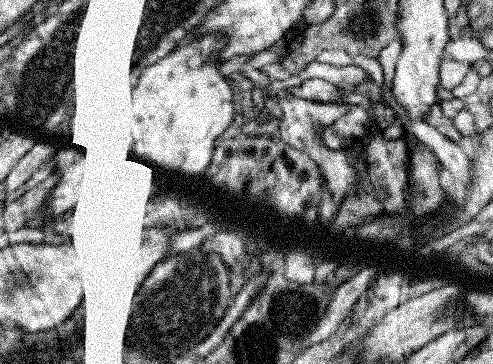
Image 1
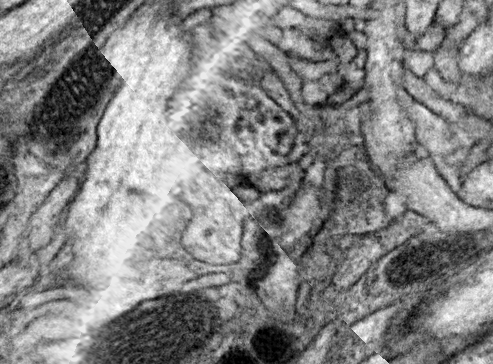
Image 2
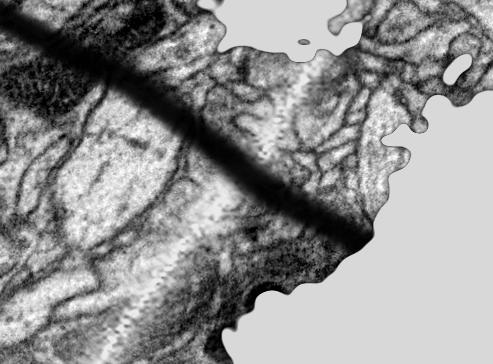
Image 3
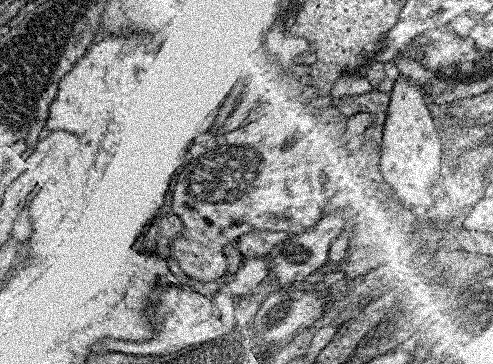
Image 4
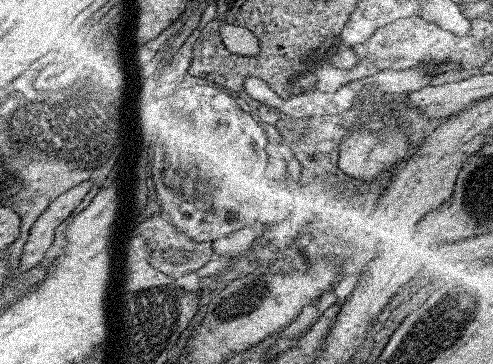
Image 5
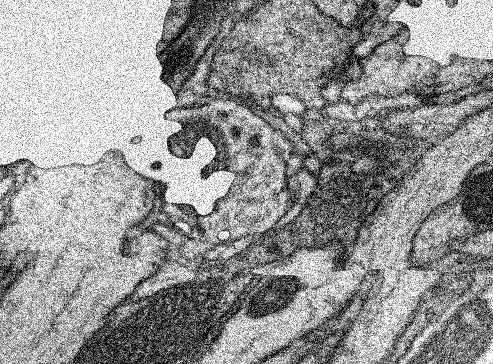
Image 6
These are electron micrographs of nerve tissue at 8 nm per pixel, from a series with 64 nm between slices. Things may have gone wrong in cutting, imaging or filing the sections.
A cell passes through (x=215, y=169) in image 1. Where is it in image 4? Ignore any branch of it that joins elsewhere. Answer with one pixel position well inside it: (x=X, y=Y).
(x=262, y=172)

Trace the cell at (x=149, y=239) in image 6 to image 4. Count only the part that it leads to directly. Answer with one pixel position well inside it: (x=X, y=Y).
(x=188, y=320)

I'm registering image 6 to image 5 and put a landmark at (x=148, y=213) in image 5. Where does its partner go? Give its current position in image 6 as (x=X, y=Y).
(x=154, y=216)

